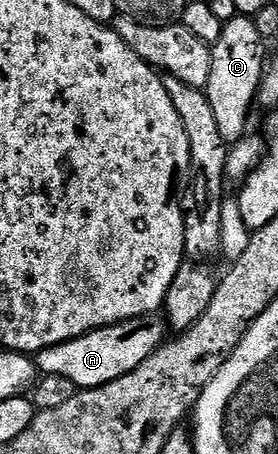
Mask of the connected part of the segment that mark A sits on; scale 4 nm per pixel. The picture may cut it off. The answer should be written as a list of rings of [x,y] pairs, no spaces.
[[[156,313],[144,315],[140,319],[127,319],[125,323],[115,323],[113,327],[98,327],[89,335],[60,343],[57,347],[46,347],[35,356],[34,363],[39,370],[41,367],[44,375],[66,377],[70,381],[74,381],[77,388],[101,387],[130,373],[130,369],[138,369],[138,365],[142,365],[142,361],[146,361],[146,357],[153,355],[165,342],[164,331],[166,332],[165,320]]]

